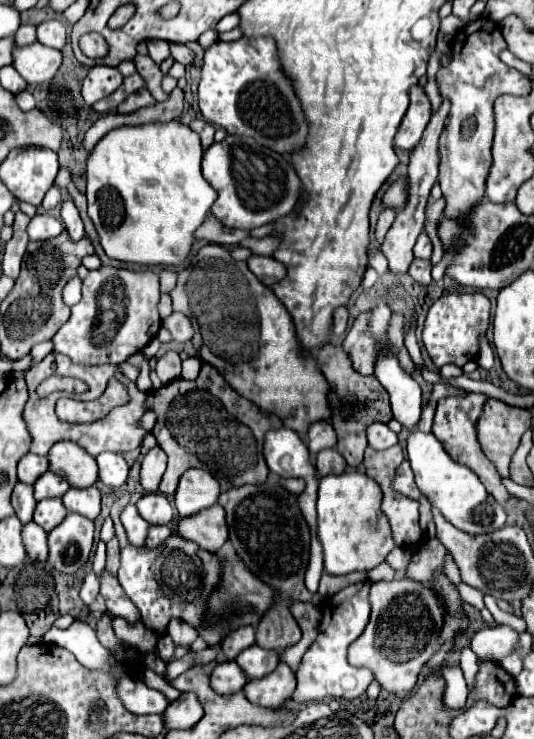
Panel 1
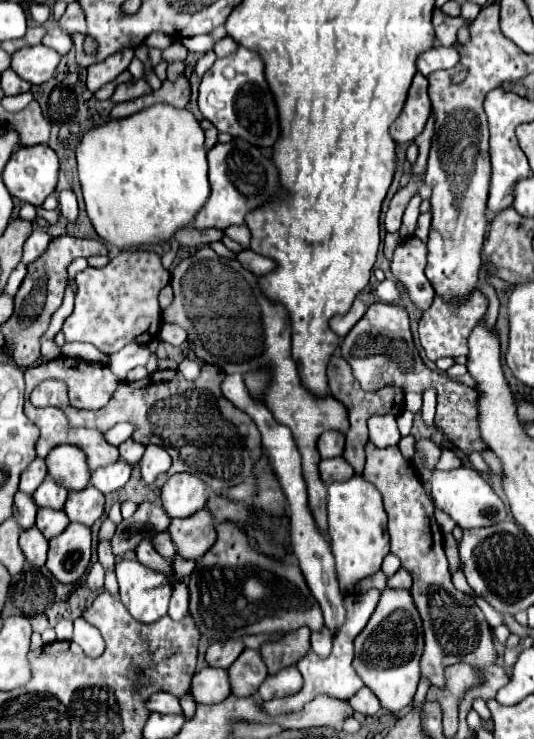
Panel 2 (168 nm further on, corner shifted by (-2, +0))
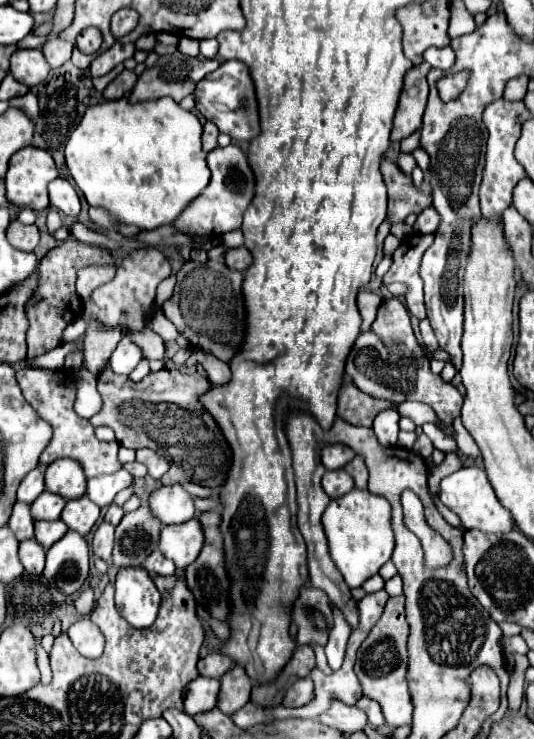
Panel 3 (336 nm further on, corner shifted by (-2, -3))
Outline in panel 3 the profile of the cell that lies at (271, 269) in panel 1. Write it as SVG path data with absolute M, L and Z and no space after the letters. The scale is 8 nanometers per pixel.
M246 247L228 249L226 253L226 265L236 271L246 271L252 265L252 253Z

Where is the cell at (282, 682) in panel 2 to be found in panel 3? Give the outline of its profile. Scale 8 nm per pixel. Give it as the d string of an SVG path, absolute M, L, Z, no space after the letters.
M304 677L304 679L296 681L296 683L284 693L282 705L284 705L284 707L300 707L300 705L306 705L306 703L312 699L312 689L314 689L314 683L312 683L310 677Z

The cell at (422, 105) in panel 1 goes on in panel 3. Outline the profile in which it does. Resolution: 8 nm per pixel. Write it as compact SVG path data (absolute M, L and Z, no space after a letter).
M420 63L406 73L404 89L394 115L394 127L390 135L392 141L402 141L420 129L420 121L428 99L428 83L426 83L428 71L430 71L430 65Z

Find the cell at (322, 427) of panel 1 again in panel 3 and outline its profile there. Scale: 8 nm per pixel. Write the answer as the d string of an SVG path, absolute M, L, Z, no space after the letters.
M334 443L334 445L326 445L322 449L322 463L326 469L340 469L344 467L348 461L354 459L354 451L348 447L348 445L340 445L340 443Z

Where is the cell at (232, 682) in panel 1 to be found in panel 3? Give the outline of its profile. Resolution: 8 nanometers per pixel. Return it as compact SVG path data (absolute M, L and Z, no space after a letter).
M196 677L184 693L184 711L190 715L204 713L216 707L220 693L220 681L214 677Z

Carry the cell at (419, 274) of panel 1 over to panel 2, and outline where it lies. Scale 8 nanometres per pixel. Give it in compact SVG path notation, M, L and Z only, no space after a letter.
M410 236L400 242L390 262L394 278L400 282L410 302L420 312L428 310L434 300L434 290L424 274L424 258L426 258L426 244L420 238Z

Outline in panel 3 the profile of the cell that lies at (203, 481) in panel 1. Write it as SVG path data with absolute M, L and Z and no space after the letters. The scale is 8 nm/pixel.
M162 485L150 495L150 509L164 525L184 523L194 517L194 497L180 485Z

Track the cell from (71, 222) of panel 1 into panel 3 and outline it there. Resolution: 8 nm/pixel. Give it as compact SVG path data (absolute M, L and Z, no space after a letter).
M62 177L54 179L48 185L48 193L50 193L50 205L56 207L62 215L68 217L78 217L80 213L80 197L76 193L76 189Z

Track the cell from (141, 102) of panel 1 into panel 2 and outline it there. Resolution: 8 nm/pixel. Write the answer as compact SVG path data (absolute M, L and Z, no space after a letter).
M130 80L126 84L120 84L116 86L114 94L112 94L112 102L118 104L118 102L126 102L126 100L132 100L132 98L138 98L142 94L150 94L150 86L146 84L146 80Z

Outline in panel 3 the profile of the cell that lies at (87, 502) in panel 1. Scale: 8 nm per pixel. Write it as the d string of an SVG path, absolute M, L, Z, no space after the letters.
M84 495L80 499L68 501L66 507L64 507L64 513L60 515L60 519L68 525L68 529L76 529L78 533L88 535L88 531L96 523L98 515L100 515L100 507Z

